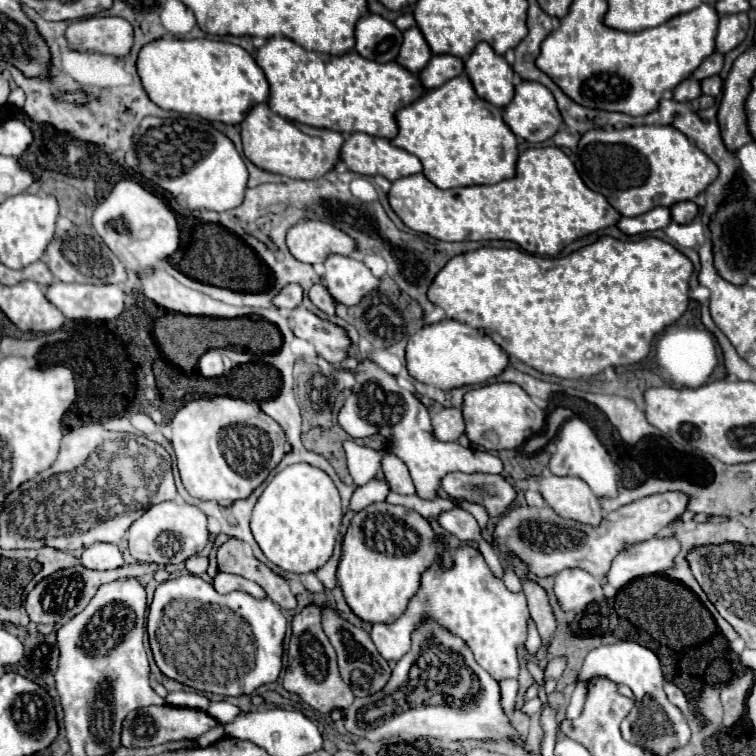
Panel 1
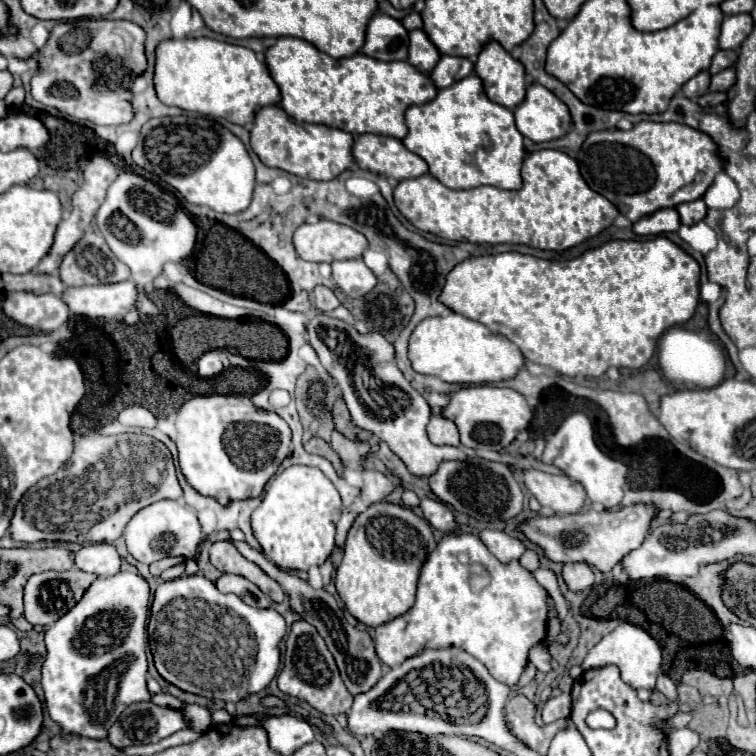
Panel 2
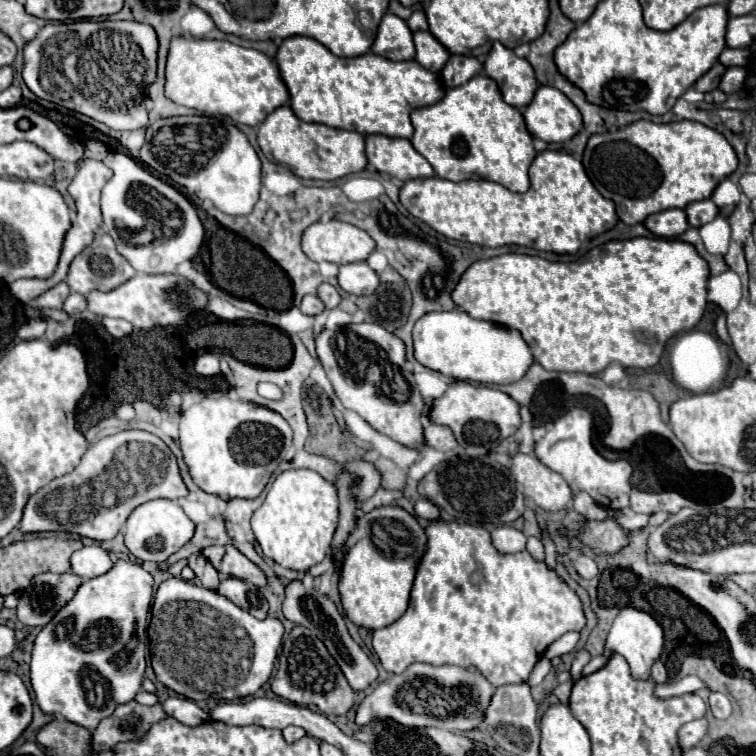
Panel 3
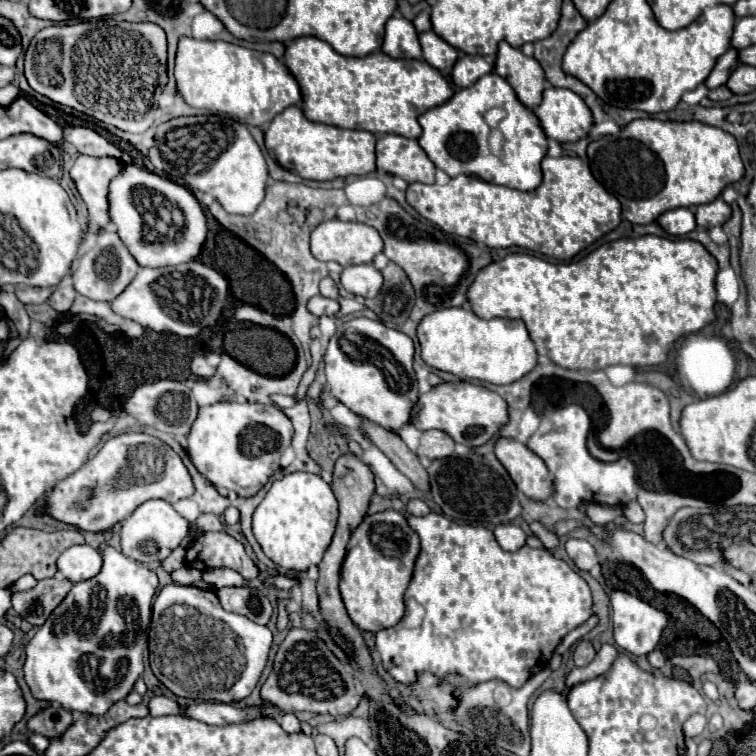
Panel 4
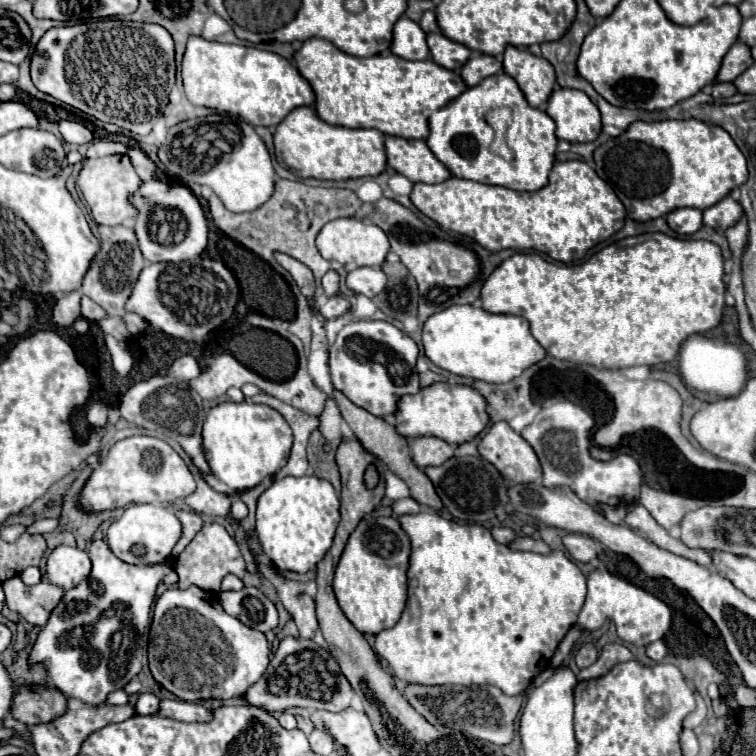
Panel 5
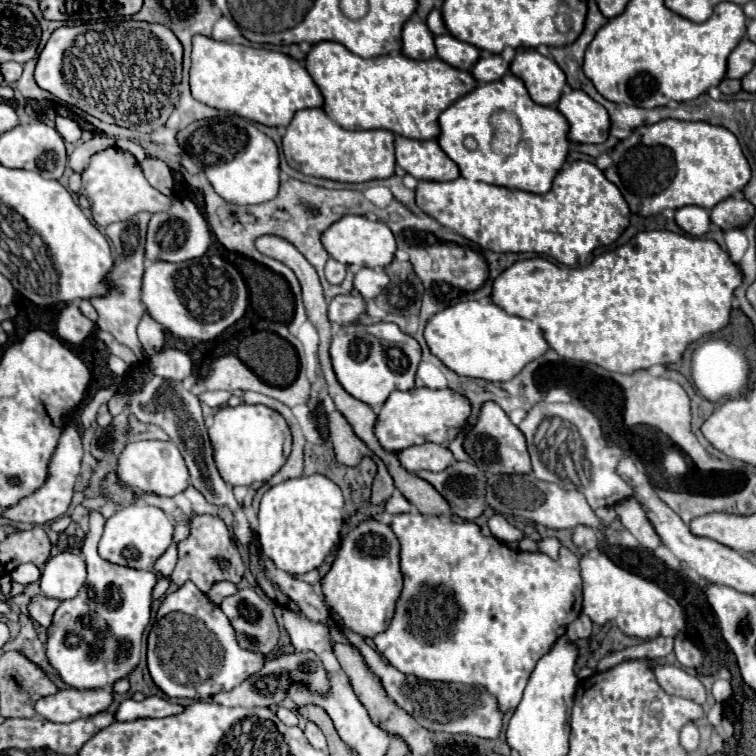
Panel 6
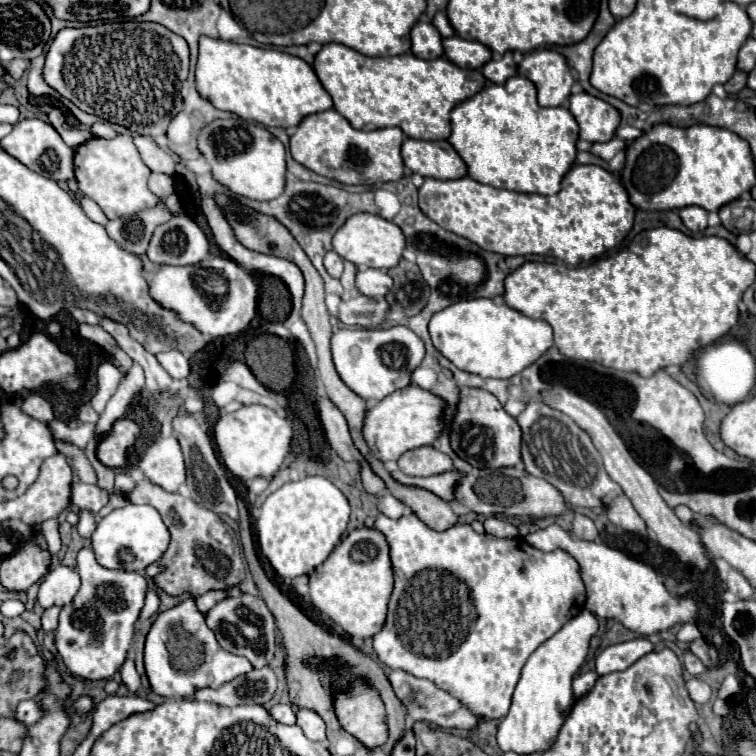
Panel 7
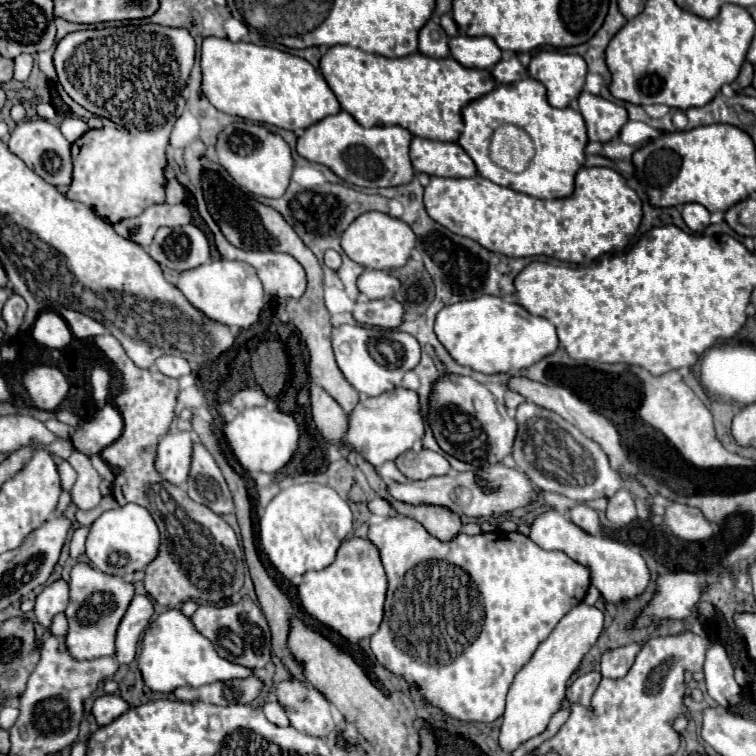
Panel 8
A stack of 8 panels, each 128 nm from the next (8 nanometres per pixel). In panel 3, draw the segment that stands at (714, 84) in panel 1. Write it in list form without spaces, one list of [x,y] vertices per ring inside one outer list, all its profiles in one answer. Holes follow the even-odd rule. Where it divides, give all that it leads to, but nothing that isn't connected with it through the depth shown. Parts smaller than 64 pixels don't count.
[[[738,66],[728,68],[720,80],[720,90],[724,90],[726,94],[734,94],[734,92],[742,90],[746,76],[748,76],[748,68],[738,68]]]

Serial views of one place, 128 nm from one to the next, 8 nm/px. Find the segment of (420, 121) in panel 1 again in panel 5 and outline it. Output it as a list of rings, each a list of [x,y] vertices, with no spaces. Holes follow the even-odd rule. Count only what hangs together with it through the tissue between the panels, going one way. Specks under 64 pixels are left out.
[[[498,72],[488,76],[478,86],[466,88],[456,100],[446,104],[444,108],[436,110],[430,116],[430,136],[428,146],[434,156],[458,178],[476,180],[482,184],[496,184],[504,188],[512,188],[518,192],[534,192],[548,184],[548,174],[554,166],[558,138],[556,138],[556,124],[554,120],[540,108],[532,108],[516,80],[506,72]],[[510,106],[514,120],[508,128],[508,146],[514,150],[514,160],[506,162],[502,156],[492,154],[488,148],[494,138],[494,130],[484,120],[492,108]]]

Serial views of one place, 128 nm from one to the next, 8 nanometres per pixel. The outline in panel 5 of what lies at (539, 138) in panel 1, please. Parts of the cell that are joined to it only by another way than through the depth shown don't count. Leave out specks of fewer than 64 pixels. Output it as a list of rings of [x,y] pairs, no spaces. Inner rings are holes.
[[[554,90],[546,112],[556,122],[556,136],[560,140],[594,142],[602,130],[600,110],[580,90]]]

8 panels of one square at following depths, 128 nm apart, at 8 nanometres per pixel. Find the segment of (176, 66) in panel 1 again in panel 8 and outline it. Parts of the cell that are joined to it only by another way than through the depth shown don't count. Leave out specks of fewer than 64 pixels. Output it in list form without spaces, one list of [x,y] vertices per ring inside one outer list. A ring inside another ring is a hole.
[[[206,38],[202,42],[202,92],[222,112],[272,124],[284,130],[304,130],[342,108],[316,68],[298,56],[270,46],[230,42],[226,38]]]

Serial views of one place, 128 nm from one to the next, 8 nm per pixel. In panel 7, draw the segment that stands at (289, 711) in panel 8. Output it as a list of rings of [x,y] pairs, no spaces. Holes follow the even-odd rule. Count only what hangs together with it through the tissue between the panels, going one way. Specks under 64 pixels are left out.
[[[298,708],[296,710],[296,724],[304,730],[304,734],[310,740],[326,742],[326,726],[324,726],[324,720],[318,712],[312,712],[308,708]]]

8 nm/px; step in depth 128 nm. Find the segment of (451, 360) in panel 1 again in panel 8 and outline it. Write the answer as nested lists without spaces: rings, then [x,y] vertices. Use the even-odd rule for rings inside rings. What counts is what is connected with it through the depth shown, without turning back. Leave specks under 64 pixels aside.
[[[480,296],[444,306],[436,316],[434,332],[458,364],[484,374],[518,372],[554,354],[558,348],[556,326],[552,322],[500,296]]]

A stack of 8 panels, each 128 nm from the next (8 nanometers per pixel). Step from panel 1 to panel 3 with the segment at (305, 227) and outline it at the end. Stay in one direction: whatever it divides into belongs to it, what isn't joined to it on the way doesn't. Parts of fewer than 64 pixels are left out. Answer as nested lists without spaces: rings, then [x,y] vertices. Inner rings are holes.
[[[336,218],[312,224],[302,236],[302,250],[314,262],[360,262],[366,260],[374,248],[376,242],[364,230]]]

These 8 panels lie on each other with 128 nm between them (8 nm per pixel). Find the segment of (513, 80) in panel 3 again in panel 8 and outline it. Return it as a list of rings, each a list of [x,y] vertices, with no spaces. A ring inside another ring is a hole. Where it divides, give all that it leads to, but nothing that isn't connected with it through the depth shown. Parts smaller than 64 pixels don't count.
[[[540,50],[534,54],[528,72],[542,82],[548,90],[548,102],[554,108],[566,108],[580,96],[588,66],[578,54],[566,54],[558,50]]]

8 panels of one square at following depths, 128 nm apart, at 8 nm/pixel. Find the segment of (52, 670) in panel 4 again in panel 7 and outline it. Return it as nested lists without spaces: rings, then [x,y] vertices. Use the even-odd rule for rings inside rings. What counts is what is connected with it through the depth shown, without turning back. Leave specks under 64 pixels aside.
[[[74,482],[70,500],[78,508],[88,508],[88,510],[98,514],[98,510],[108,502],[108,496],[110,494],[100,486],[88,486],[88,484],[82,484],[82,482]],[[82,548],[78,552],[76,570],[82,584],[74,600],[60,612],[56,648],[74,676],[86,680],[108,680],[126,660],[126,652],[134,636],[134,624],[144,606],[148,582],[142,574],[100,566],[92,548]]]

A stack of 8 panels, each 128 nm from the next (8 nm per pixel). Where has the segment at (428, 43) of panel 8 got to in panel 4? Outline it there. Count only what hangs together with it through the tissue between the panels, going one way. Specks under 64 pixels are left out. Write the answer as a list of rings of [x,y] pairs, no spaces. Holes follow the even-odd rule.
[[[394,14],[386,22],[382,52],[392,58],[422,58],[418,32],[414,24],[402,14]]]

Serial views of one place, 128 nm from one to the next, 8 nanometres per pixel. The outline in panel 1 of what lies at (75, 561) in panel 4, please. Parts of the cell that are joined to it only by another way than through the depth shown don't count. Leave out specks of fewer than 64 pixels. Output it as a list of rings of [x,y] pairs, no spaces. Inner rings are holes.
[[[92,544],[82,554],[82,566],[90,570],[112,570],[124,564],[124,558],[116,544]]]

